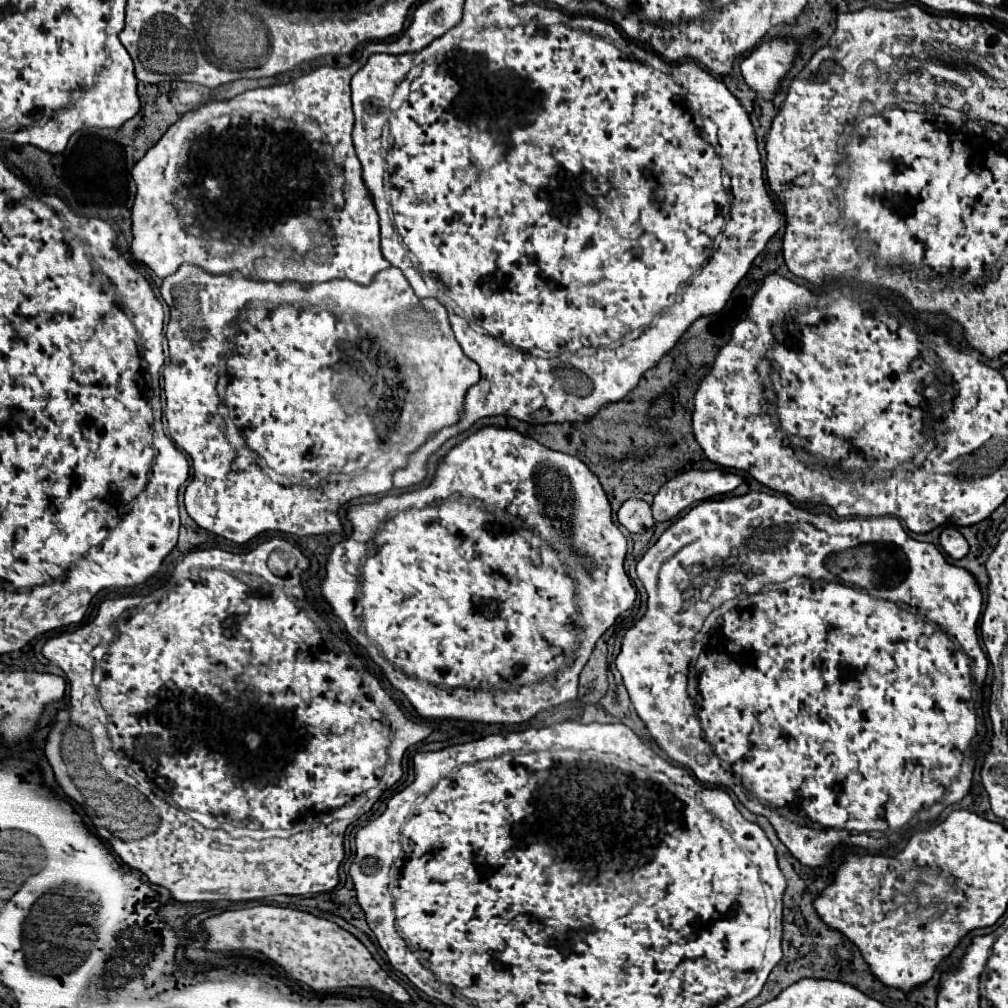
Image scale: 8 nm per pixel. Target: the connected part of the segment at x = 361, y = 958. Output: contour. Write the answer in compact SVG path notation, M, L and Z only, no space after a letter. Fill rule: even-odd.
M258 904L211 917L203 923L203 929L209 933L209 949L261 951L263 955L279 963L295 981L303 981L315 991L341 987L373 987L393 997L395 1001L411 1001L409 993L379 967L367 947L349 931L341 929L329 919L321 919L311 913L277 904Z

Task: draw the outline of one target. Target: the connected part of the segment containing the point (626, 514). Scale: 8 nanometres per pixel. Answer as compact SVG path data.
M627 499L617 511L617 519L631 533L645 533L655 525L651 507L643 499Z

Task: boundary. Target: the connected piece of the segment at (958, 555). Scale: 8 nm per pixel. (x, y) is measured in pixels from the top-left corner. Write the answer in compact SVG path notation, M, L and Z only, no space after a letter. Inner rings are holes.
M945 527L941 531L941 539L939 539L943 551L951 557L951 559L963 559L969 551L969 545L965 541L965 537L955 529L955 527Z

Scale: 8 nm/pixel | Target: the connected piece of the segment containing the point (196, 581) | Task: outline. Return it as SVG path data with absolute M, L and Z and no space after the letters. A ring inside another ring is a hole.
M274 537L274 538L271 538L271 539L269 539L269 540L267 540L267 541L265 541L265 543L261 543L261 545L259 545L259 547L257 547L257 549L253 549L253 551L249 551L249 552L247 552L247 553L232 553L232 552L228 552L228 551L225 551L225 550L222 550L222 549L219 549L219 548L207 548L207 549L206 549L206 548L205 548L205 549L203 549L203 548L198 548L198 549L196 549L196 550L197 550L197 551L191 551L191 553L187 553L187 557L185 557L185 559L183 559L183 561L181 561L181 563L179 563L179 565L177 565L177 567L175 567L175 571L173 571L173 577L171 577L171 578L170 578L170 579L169 579L169 580L168 580L168 582L167 582L167 583L166 583L166 584L165 584L165 585L163 585L163 586L162 586L162 587L161 587L161 588L159 588L159 589L158 589L158 590L156 590L156 591L154 591L154 592L152 592L152 593L151 593L151 594L149 594L149 595L146 595L146 596L137 596L137 595L136 595L136 596L125 596L125 597L121 597L121 598L117 598L117 599L105 599L105 601L102 601L102 602L101 602L101 607L99 607L99 613L97 613L97 617L95 617L95 619L93 619L93 621L91 621L91 623L87 623L87 625L83 625L83 627L79 627L79 629L77 629L77 631L73 631L73 633L65 633L65 635L57 635L57 637L51 637L51 639L49 639L49 641L47 641L47 643L45 643L45 645L43 645L43 651L41 651L41 653L43 653L43 657L47 657L47 659L49 659L49 661L51 661L51 663L55 663L55 665L57 665L57 667L61 667L61 669L63 669L63 673L65 673L65 677L67 677L67 679L69 679L69 685L71 685L71 693L69 693L69 703L71 703L71 707L69 707L69 709L59 709L59 711L57 711L57 715L55 715L55 721L53 721L53 725L51 725L51 731L49 731L49 735L47 735L47 745L45 745L45 755L47 755L47 759L49 759L49 763L51 763L51 767L53 767L53 771L55 771L55 777L57 777L57 781L59 781L59 785L61 785L61 789L63 789L63 791L65 791L65 793L67 793L67 795L69 795L69 797L71 797L71 799L75 799L75 801L77 801L77 803L79 803L79 805L83 805L83 809L85 809L85 811L87 811L87 815L89 815L89 817L91 817L91 819L93 819L93 821L95 821L95 827L97 827L97 833L99 833L99 837L101 837L101 839L105 839L105 841L109 841L109 843L111 843L111 847L113 847L113 851L115 851L115 853L117 853L117 855L119 855L119 857L121 857L121 859L123 859L123 861L125 861L125 863L127 863L127 865L129 865L129 867L133 867L133 869L139 869L139 871L141 871L141 873L143 873L143 875L145 875L145 877L147 877L147 879L149 879L149 881L151 881L151 883L155 883L155 885L161 885L161 887L165 887L165 889L169 889L169 891L171 891L171 895L173 895L173 899L177 899L177 901L221 901L221 899L225 899L225 901L237 901L237 899L241 899L241 901L251 901L251 899L261 899L261 897L273 897L273 895L315 895L315 894L319 894L319 893L327 893L327 892L329 892L329 891L333 891L333 889L335 889L335 887L336 887L336 886L337 886L337 885L338 885L338 883L339 883L339 863L341 863L341 861L343 861L343 837L345 837L345 829L347 829L347 825L349 825L349 822L350 822L350 824L351 824L351 823L353 823L353 822L355 822L355 821L356 821L356 820L357 820L357 819L358 819L358 818L360 818L360 817L361 817L361 816L362 816L362 815L361 815L361 813L360 813L360 811L361 811L361 809L362 809L362 808L363 808L363 807L364 807L364 805L365 805L365 804L366 804L366 803L367 803L367 802L368 802L368 801L369 801L369 800L373 800L373 802L372 802L372 803L373 803L373 804L374 804L374 803L375 803L375 802L376 802L376 801L378 801L378 800L379 800L379 798L380 798L380 797L381 797L381 796L382 796L382 794L383 794L383 793L384 793L384 792L385 792L385 791L386 791L386 790L388 790L388 789L390 789L390 788L391 788L391 785L395 785L395 784L396 784L396 783L397 783L397 782L398 782L398 781L399 781L399 780L400 780L400 778L401 778L401 777L402 777L402 776L401 776L401 773L403 773L403 771L401 771L401 759L403 759L403 753L405 753L405 751L407 751L407 747L409 747L409 745L415 745L415 744L417 744L417 743L421 743L421 742L422 742L422 741L423 741L423 740L425 740L425 739L426 739L426 738L427 738L427 737L428 737L428 736L429 736L429 735L430 735L430 734L431 734L431 733L432 733L432 731L433 731L433 729L432 729L432 727L431 727L431 726L429 726L429 725L428 725L428 724L427 724L427 723L425 723L425 722L413 722L413 721L410 721L410 720L409 720L409 719L407 719L407 717L405 717L405 715L403 715L403 711L401 711L401 709L399 709L399 707L397 707L397 703L395 703L395 701L393 701L393 699L391 699L391 697L389 697L389 695L387 695L387 693L385 693L385 689L383 689L383 687L381 687L381 683L379 683L379 681L377 681L377 679L375 679L375 677L373 677L373 675L371 675L371 673L369 673L369 671L367 671L367 669L365 669L365 665L363 665L363 663L361 663L361 661L359 661L359 657L357 657L357 655L355 655L355 653L353 653L353 649L351 649L351 647L349 647L349 643L347 643L347 641L343 641L343 639L341 639L341 637L337 637L337 635L335 635L335 633L331 633L331 629L329 629L329 625L327 625L327 623L325 623L325 621L323 621L323 619L321 619L321 617L319 617L319 615L317 615L317 613L315 613L315 609L313 609L313 607L311 607L311 605L309 605L309 603L307 603L307 599L305 599L305 591L303 591L303 586L302 586L302 584L301 584L301 574L302 574L302 573L303 573L303 572L304 572L304 571L305 571L305 569L307 569L307 567L309 567L309 559L307 559L307 557L305 557L305 555L303 555L303 553L301 553L301 551L300 551L300 550L299 550L299 548L297 548L297 547L296 547L296 546L293 546L293 544L292 544L292 543L290 543L290 542L289 542L289 541L287 541L287 540L286 540L286 539L283 539L283 538L282 538L282 537ZM273 551L285 551L285 553L291 553L291 555L293 555L293 557L295 557L295 559L297 559L297 567L295 567L295 571L293 571L293 573L291 573L291 575L289 575L289 577L285 577L285 579L279 579L279 577L275 577L275 575L273 575L273 573L269 573L269 569L267 569L267 567L263 567L263 565L267 565L267 557L269 557L269 553L273 553ZM261 579L275 579L275 585L269 585L269 583L265 583L265 581L261 581ZM102 640L105 640L105 641L107 641L107 642L108 642L108 643L109 643L109 649L108 649L108 650L107 650L107 653L105 653L105 655L103 655L103 658L102 658L102 660L101 660L101 661L100 661L100 662L99 662L99 663L98 663L98 665L96 665L96 663L94 663L94 669L93 669L93 659L91 659L91 655L89 655L89 653L91 653L91 651L93 651L93 647L95 647L95 645L98 645L98 644L100 644L100 642L101 642L101 641L102 641ZM89 671L93 671L93 675L92 675L92 680L93 680L93 676L103 676L103 678L101 678L101 679L102 679L102 680L101 680L101 683L99 683L99 685L96 685L96 684L94 684L94 682L93 682L93 681L91 681L91 679L89 679ZM67 715L69 715L69 721L71 721L71 723L77 723L77 725L81 725L81 727L83 727L83 729L85 729L85 731L67 731ZM121 783L125 783L125 785L129 785L129 787L131 787L131 793L133 793L133 795L129 795L129 787L125 787L125 791L123 791L123 793L125 793L125 795L127 795L127 803L121 803L121 795L119 795L119 793L117 793L117 789L119 789L119 787L121 787ZM229 820L232 820L232 822L233 822L233 823L232 823L232 824L233 824L233 826L224 826L224 825L225 825L225 823L226 823L226 822L227 822L227 821L229 821Z

